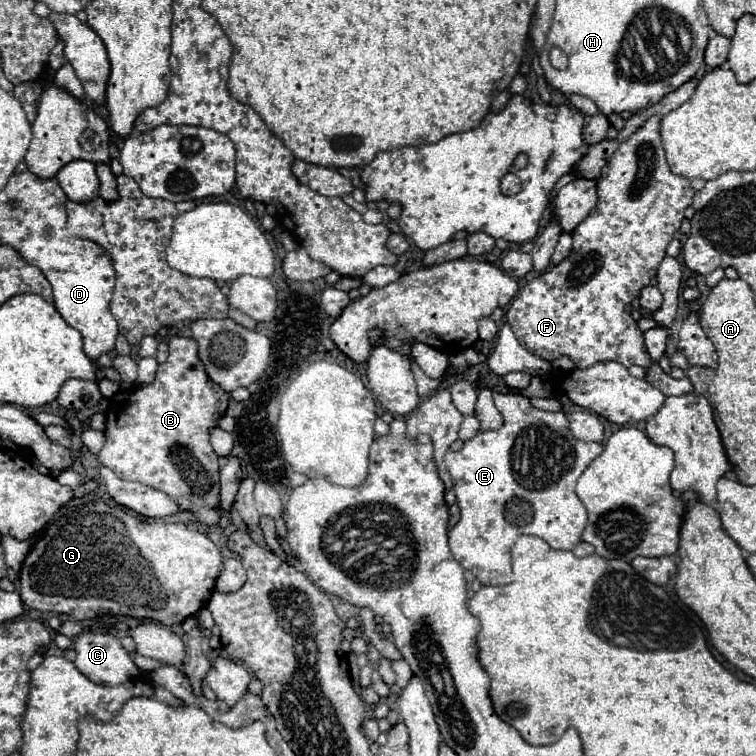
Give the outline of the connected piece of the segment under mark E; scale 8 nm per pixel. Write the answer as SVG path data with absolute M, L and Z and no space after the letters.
M495 394L495 406L499 408L499 412L503 414L505 418L505 424L499 428L499 430L485 430L485 432L477 432L471 440L467 440L463 444L461 450L457 452L447 452L445 456L445 466L453 478L453 490L455 490L455 496L457 496L457 506L461 510L461 518L459 522L451 528L449 532L449 548L455 556L455 560L465 568L465 570L471 570L475 574L475 578L481 582L481 584L507 584L511 582L511 546L515 542L515 538L519 534L533 534L533 536L539 536L543 538L551 548L555 550L573 550L579 542L581 542L581 532L587 524L587 510L583 506L583 502L577 498L575 494L575 482L577 478L583 474L583 470L591 464L591 460L595 460L595 456L599 456L599 452L603 452L603 444L597 444L597 442L583 442L583 440L577 440L569 428L567 428L567 418L563 412L545 412L545 410L539 410L531 404L531 400L523 394Z

